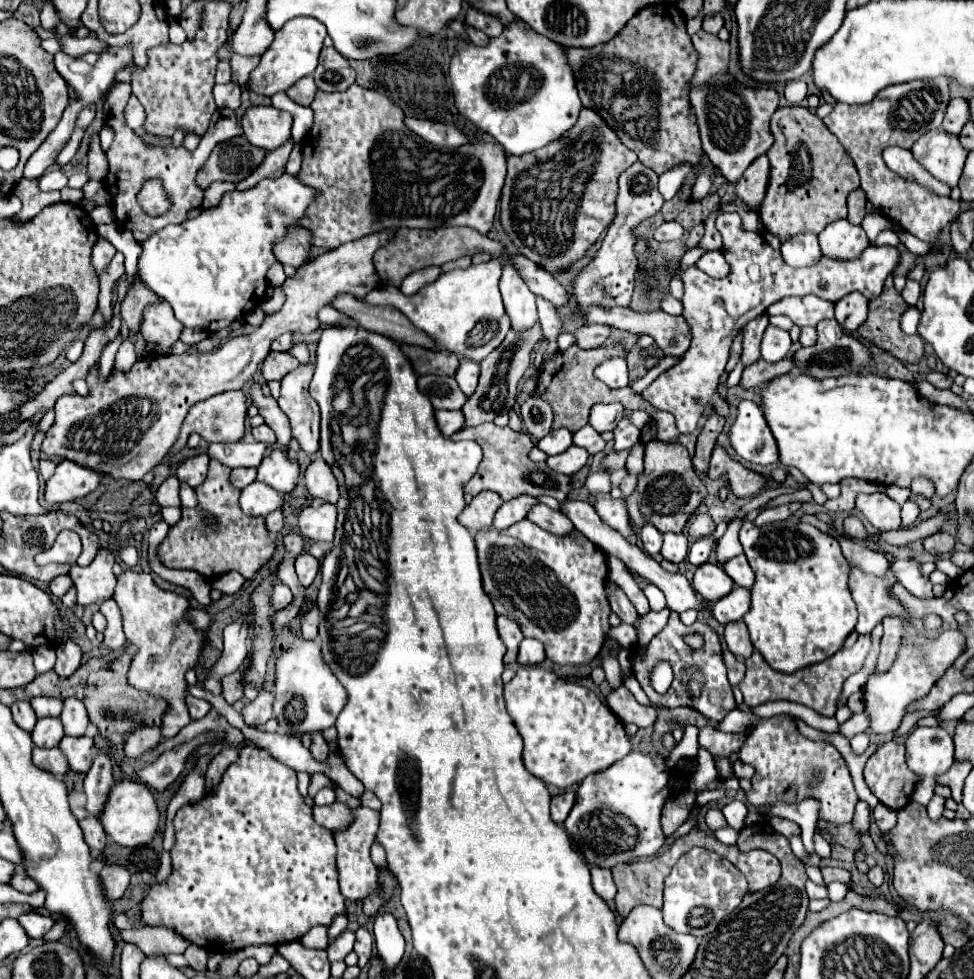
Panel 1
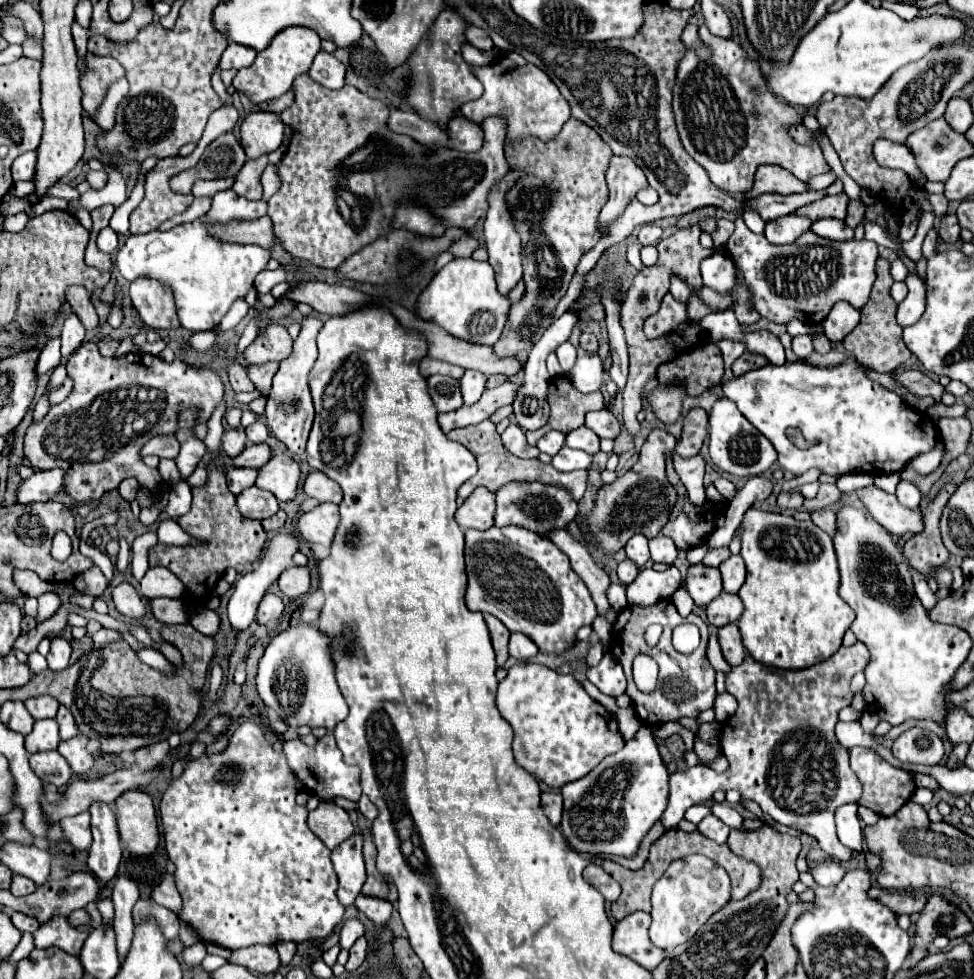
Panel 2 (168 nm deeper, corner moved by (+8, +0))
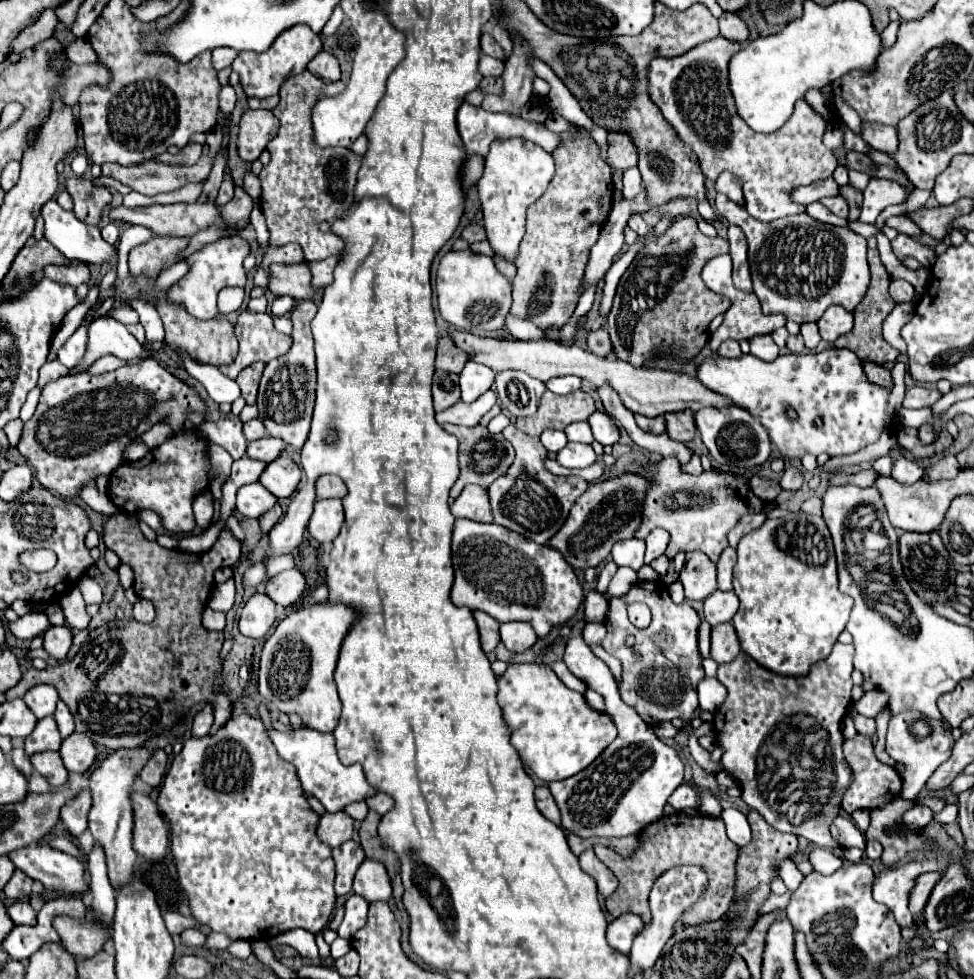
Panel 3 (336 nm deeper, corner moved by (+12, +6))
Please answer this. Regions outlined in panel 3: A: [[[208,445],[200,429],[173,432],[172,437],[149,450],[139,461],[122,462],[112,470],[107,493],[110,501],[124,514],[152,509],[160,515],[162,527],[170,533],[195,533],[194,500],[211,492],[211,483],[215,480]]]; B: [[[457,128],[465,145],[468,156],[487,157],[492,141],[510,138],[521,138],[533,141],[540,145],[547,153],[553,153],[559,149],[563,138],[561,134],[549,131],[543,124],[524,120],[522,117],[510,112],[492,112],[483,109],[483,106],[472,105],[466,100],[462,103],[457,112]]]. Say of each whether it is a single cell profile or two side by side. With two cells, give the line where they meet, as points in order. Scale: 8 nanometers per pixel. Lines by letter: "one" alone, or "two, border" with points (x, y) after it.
A: one
B: one

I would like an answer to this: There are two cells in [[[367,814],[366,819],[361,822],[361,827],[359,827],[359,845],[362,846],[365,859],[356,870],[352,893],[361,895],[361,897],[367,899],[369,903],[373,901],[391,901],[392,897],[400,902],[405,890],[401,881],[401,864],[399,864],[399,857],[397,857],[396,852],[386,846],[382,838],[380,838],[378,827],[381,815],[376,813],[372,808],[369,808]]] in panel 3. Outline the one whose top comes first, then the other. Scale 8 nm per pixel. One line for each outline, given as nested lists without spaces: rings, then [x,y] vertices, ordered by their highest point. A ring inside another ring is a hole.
[[[369,808],[366,819],[361,822],[359,827],[360,846],[365,853],[365,857],[381,861],[388,870],[388,876],[392,880],[393,897],[395,900],[401,900],[404,894],[404,887],[401,881],[401,864],[396,852],[390,849],[383,843],[382,838],[378,833],[378,827],[381,820],[381,815],[376,813],[372,808]]]
[[[365,857],[356,870],[352,893],[361,895],[369,903],[391,901],[393,887],[386,866],[381,861]]]

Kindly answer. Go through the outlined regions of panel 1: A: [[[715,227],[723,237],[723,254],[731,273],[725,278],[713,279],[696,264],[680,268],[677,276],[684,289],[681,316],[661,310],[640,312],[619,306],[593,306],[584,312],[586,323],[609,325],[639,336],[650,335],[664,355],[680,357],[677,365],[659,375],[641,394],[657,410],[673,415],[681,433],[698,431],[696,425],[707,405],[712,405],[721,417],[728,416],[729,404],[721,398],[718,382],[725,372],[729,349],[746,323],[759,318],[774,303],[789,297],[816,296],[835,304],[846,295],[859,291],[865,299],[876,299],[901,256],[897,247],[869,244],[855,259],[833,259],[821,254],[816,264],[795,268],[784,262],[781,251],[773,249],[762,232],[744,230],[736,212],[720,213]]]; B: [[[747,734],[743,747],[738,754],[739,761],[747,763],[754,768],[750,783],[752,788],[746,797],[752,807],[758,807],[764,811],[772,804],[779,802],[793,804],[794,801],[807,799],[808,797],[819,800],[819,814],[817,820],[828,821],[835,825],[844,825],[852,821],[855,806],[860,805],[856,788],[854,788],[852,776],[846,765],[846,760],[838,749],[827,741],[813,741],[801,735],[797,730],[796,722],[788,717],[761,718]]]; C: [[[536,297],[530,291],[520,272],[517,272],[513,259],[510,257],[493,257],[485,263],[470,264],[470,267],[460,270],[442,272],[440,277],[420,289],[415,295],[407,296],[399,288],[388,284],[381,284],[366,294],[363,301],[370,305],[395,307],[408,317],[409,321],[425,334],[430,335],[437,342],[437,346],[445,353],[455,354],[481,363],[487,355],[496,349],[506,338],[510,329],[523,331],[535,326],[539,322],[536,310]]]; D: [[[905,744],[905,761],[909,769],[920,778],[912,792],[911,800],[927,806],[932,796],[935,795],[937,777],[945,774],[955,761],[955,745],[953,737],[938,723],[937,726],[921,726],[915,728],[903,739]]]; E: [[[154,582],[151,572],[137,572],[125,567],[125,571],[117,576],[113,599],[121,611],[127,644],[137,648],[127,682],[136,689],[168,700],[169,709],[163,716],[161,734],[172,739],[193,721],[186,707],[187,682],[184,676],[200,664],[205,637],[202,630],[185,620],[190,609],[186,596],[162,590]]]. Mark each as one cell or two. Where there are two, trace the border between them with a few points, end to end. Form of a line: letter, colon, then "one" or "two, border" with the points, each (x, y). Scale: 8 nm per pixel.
A: two, border (681, 315), (687, 323), (691, 338), (690, 344), (681, 358)
B: one
C: two, border (503, 259), (498, 289), (511, 328)
D: one
E: one

